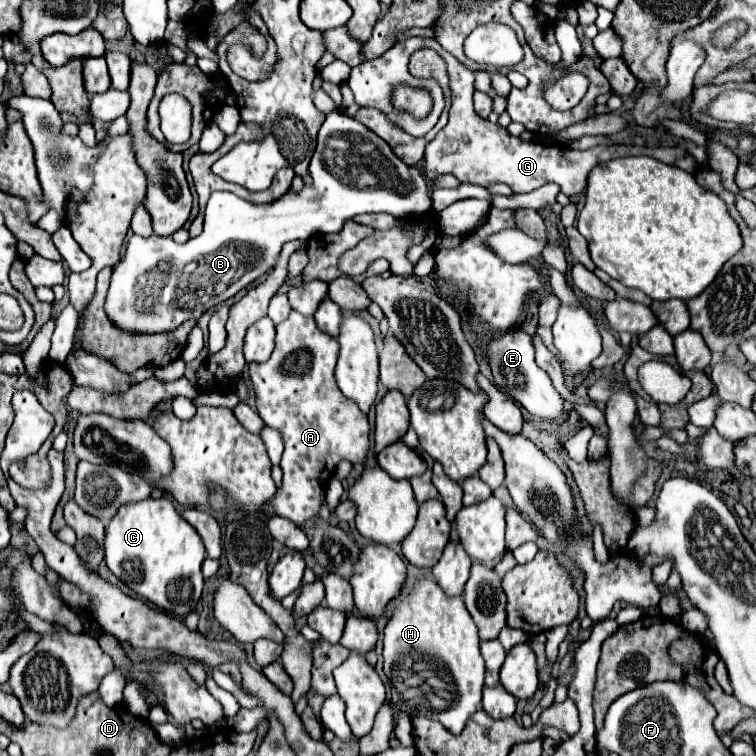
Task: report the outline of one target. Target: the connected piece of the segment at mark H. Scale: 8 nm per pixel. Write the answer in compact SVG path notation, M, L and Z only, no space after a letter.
M447 542L441 560L433 566L437 582L433 578L419 578L409 594L399 596L383 640L383 670L391 684L391 704L411 716L437 720L451 734L461 734L469 716L477 712L485 678L477 626L465 610L463 596L457 596L463 594L469 568L471 558L465 554L465 548L459 542Z

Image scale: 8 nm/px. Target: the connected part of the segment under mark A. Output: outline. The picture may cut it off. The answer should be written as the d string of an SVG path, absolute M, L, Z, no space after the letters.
M291 312L287 320L277 324L277 336L275 336L275 350L267 362L253 362L249 364L251 382L257 396L257 412L261 420L277 428L285 442L285 452L281 458L281 470L283 470L283 482L277 488L275 496L267 502L265 514L267 516L285 516L297 526L305 526L307 522L313 522L313 518L319 514L325 486L331 480L335 466L341 460L349 460L353 464L363 462L369 452L369 422L367 416L359 410L359 406L345 398L343 392L337 388L333 370L339 354L339 344L333 336L321 332L311 316L303 316L299 312Z

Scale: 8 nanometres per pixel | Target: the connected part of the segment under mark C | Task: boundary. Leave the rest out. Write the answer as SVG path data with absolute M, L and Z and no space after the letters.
M165 496L121 506L105 528L107 568L133 592L175 616L187 616L197 608L203 592L201 564L205 558L205 546L199 534L181 518L173 502Z

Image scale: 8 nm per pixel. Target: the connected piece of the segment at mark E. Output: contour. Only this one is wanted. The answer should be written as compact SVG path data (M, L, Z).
M509 330L499 338L493 338L487 348L487 358L493 372L493 382L501 386L505 394L509 394L515 402L519 402L529 414L549 420L549 422L565 422L569 416L565 412L565 400L553 388L551 378L535 364L531 336L523 330Z

